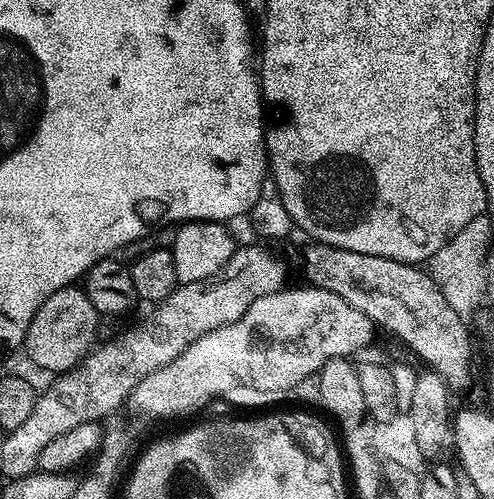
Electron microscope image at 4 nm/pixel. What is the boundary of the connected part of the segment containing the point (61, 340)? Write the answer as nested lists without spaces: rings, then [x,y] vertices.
[[[83,287],[63,288],[50,294],[50,298],[46,298],[42,306],[38,306],[38,314],[34,314],[26,330],[23,351],[28,351],[29,358],[44,372],[52,372],[51,374],[69,372],[92,351],[97,343],[96,331],[99,330],[100,323],[102,317],[96,311],[94,302],[90,302],[88,293]]]

